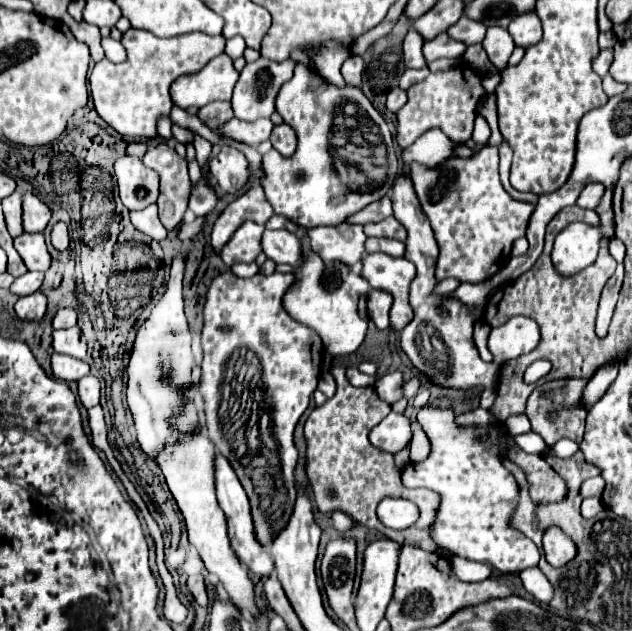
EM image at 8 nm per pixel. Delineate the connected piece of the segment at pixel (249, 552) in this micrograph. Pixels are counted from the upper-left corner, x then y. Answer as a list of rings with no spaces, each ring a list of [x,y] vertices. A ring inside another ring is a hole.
[[[220,453],[216,455],[216,497],[218,497],[220,509],[226,515],[228,537],[230,537],[230,543],[232,543],[238,559],[244,561],[254,575],[258,577],[269,576],[274,571],[274,561],[272,561],[270,553],[256,541],[254,527],[252,527],[252,515],[250,515],[250,503],[248,503],[246,491],[242,489],[236,473],[232,469],[232,465],[228,465],[228,459],[226,457],[220,457]]]

